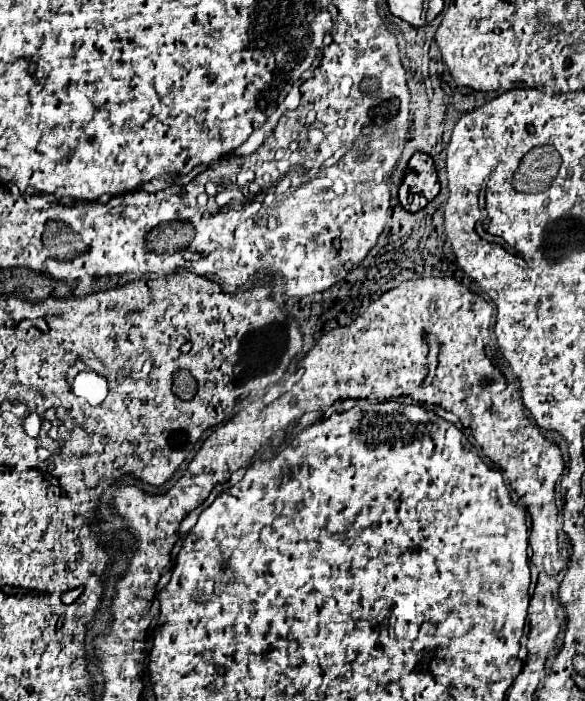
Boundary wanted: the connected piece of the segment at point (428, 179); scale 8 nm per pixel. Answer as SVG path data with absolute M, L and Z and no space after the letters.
M413 153L399 187L399 201L407 211L419 211L439 193L435 163L427 153Z

